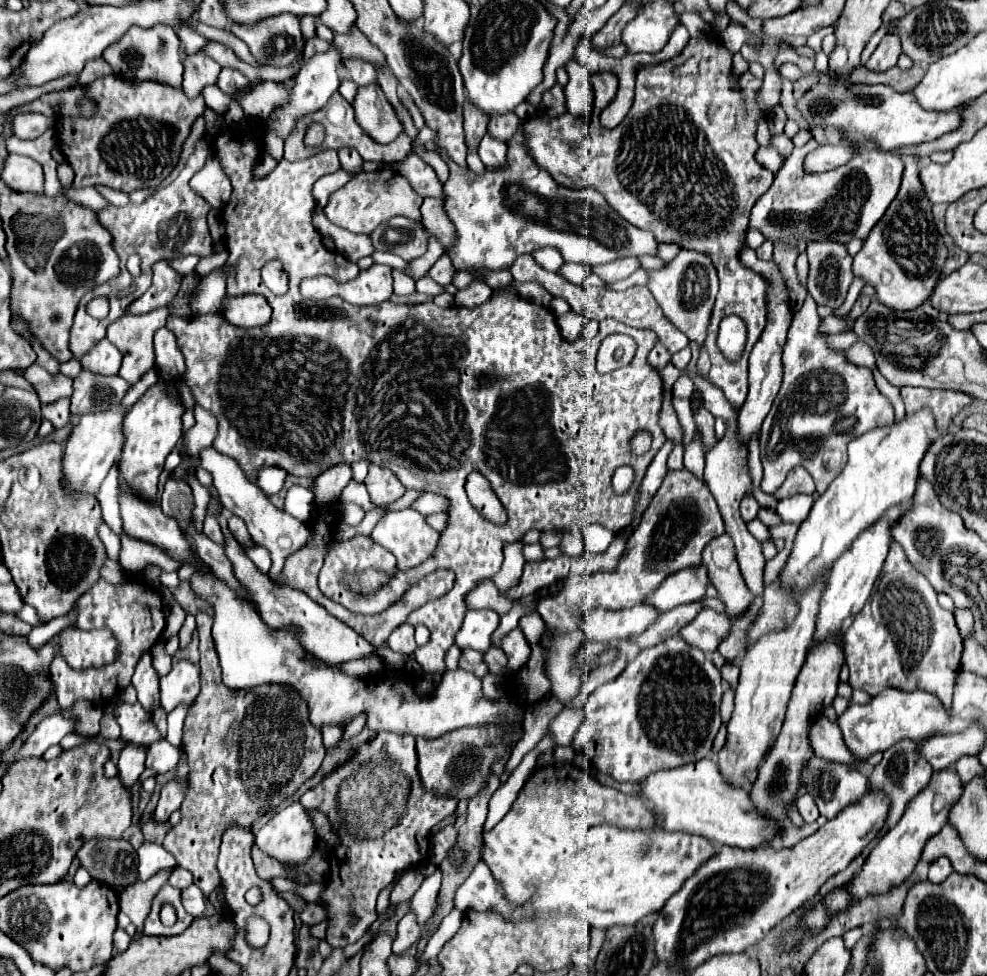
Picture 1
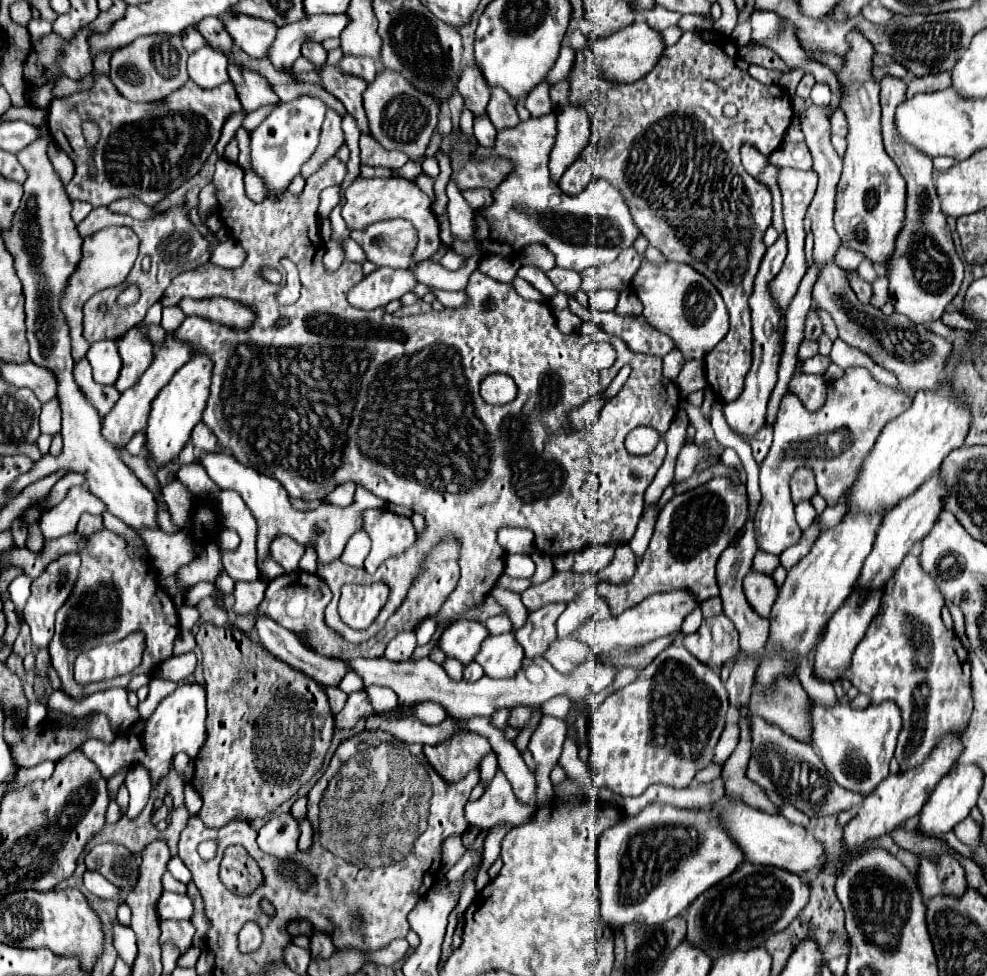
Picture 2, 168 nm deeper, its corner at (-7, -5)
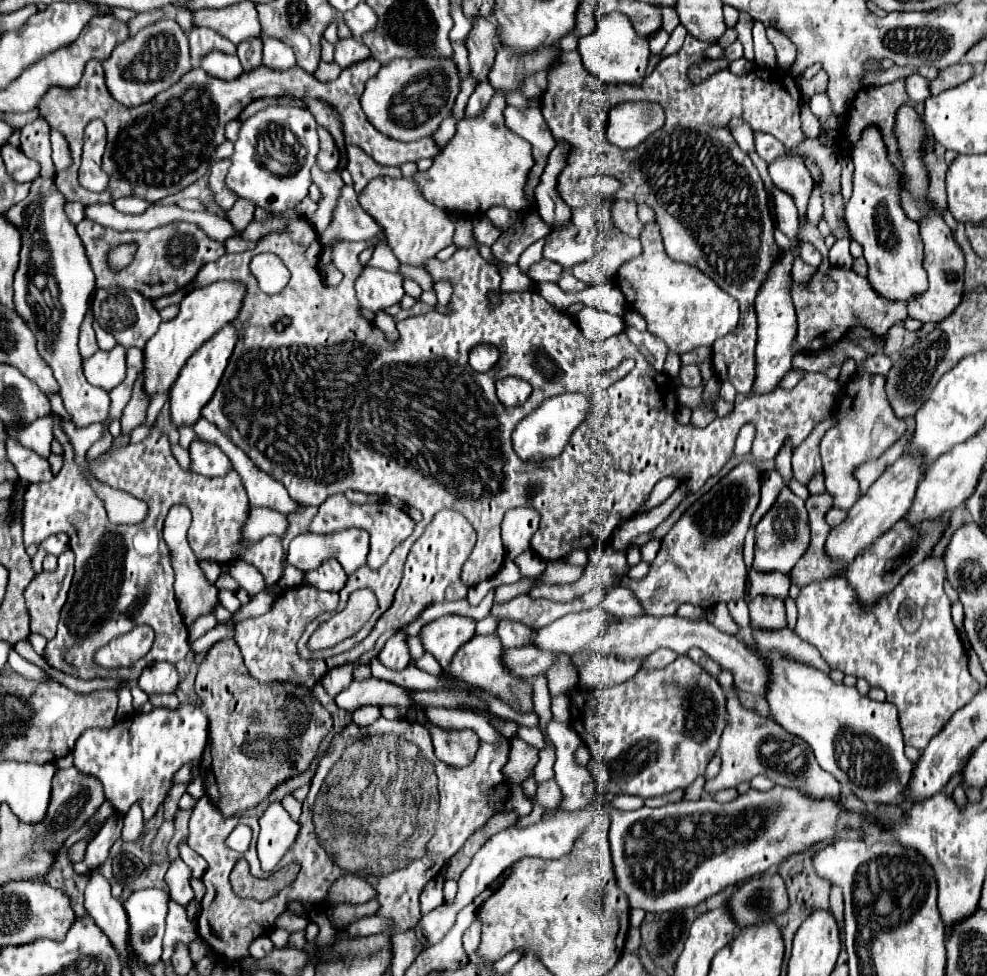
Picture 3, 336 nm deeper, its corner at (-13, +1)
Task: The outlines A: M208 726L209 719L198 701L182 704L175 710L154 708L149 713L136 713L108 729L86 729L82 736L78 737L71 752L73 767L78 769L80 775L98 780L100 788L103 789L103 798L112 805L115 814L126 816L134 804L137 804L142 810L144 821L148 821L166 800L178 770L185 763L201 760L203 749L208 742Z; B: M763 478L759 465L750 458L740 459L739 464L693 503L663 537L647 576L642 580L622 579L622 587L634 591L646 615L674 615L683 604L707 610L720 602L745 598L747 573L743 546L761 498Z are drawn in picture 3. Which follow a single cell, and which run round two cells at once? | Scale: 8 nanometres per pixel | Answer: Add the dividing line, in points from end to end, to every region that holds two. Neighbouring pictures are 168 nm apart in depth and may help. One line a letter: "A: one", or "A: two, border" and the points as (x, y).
A: one
B: one

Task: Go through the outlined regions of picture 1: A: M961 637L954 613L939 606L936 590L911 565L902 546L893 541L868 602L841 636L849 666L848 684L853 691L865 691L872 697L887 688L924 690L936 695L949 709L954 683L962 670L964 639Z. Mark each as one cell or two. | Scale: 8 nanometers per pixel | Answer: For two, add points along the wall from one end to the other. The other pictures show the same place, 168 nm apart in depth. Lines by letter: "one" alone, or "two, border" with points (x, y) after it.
A: one

